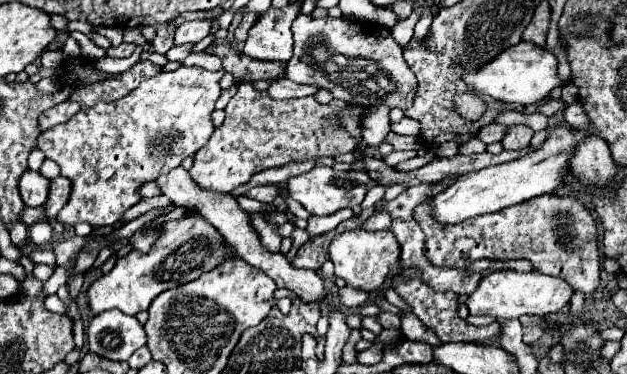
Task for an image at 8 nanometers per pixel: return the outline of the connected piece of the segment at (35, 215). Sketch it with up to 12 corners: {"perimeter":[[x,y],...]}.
{"perimeter":[[24,209],[20,221],[30,227],[44,221],[44,209]]}

